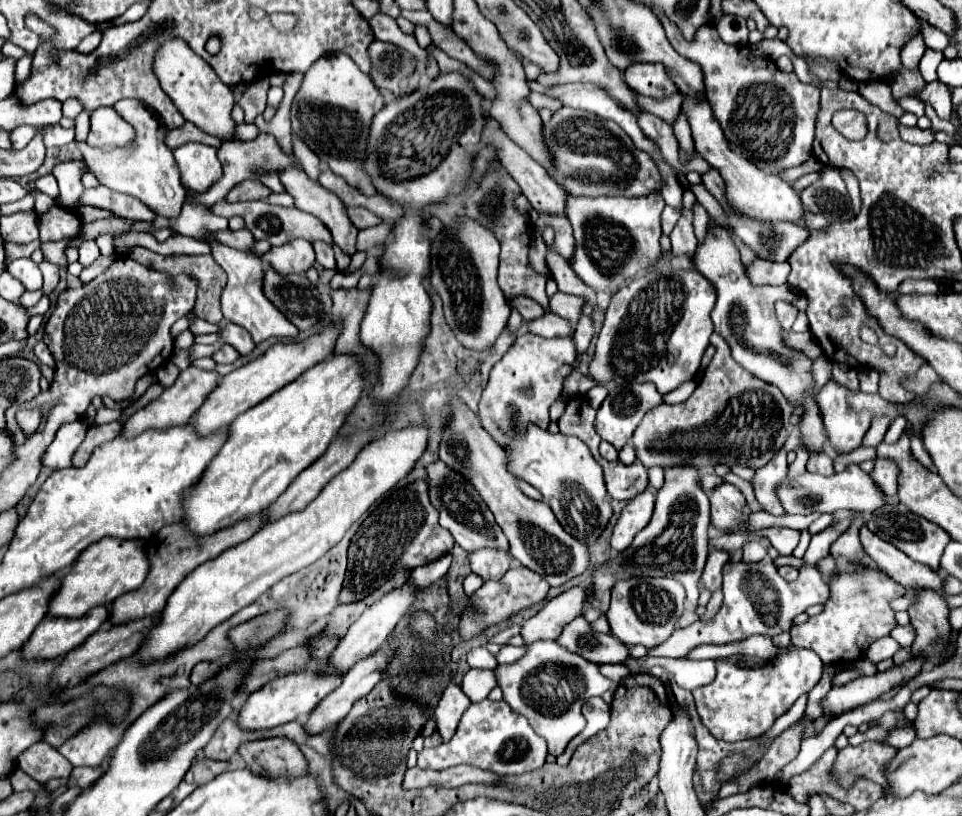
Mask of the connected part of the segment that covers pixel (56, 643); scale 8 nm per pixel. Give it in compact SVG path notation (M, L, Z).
M95 607L79 619L69 617L45 617L31 639L23 643L23 659L57 659L79 647L89 635L93 635L109 617L107 607Z

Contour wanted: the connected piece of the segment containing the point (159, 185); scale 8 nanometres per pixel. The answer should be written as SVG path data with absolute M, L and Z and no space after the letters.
M123 99L113 107L135 129L135 139L127 143L127 147L117 147L114 150L98 150L90 147L86 142L75 140L83 159L87 161L89 169L97 175L101 185L139 199L159 217L167 217L167 219L179 217L181 203L185 201L187 191L179 181L179 169L175 165L173 151L167 149L163 141L165 127L159 123L155 113L147 105L135 99Z

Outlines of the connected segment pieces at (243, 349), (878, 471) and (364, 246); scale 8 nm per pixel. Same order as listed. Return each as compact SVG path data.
M227 323L225 327L221 327L219 337L225 339L225 343L231 343L241 355L249 355L249 353L255 349L255 341L253 341L251 335L249 335L243 327L239 327L239 325Z
M875 459L875 469L871 471L871 477L875 477L875 483L879 483L891 497L897 495L899 475L901 469L893 459Z
M381 223L379 227L369 227L359 231L357 235L357 251L367 251L377 245L383 245L387 241L387 235L391 233L391 223Z

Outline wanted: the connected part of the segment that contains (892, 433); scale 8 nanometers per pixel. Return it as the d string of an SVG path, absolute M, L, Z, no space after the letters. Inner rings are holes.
M899 415L893 423L891 423L891 427L889 427L889 431L887 431L887 435L885 435L885 441L887 443L893 443L895 439L899 439L899 435L903 433L903 429L907 427L907 417L903 417L903 415Z

